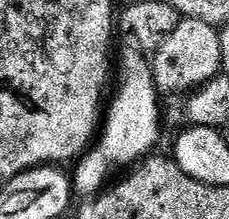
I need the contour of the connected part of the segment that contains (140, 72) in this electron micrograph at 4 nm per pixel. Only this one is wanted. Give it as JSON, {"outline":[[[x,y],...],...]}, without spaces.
{"outline":[[[139,51],[136,52],[130,53],[121,64],[119,61],[120,89],[117,90],[112,105],[110,105],[111,100],[107,105],[98,139],[75,165],[77,168],[76,176],[74,172],[74,188],[79,195],[81,192],[84,198],[95,197],[113,179],[111,178],[112,168],[131,169],[141,163],[155,149],[152,147],[160,140],[161,97],[152,80],[151,63],[145,57],[143,60],[139,56],[141,55]]]}

